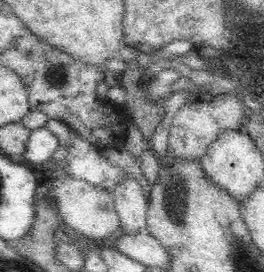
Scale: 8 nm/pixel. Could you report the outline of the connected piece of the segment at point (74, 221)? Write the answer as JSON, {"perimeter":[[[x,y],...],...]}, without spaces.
{"perimeter":[[[75,176],[55,177],[51,195],[55,196],[61,223],[72,235],[99,242],[105,240],[120,226],[120,219],[114,205],[114,194],[105,188],[91,185]]]}

